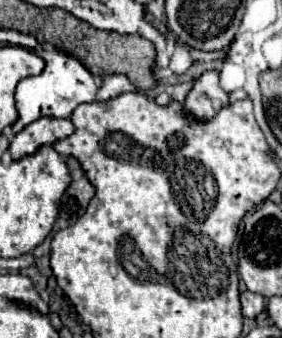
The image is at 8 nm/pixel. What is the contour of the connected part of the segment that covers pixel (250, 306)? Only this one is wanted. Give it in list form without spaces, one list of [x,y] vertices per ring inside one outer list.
[[[242,292],[240,294],[240,302],[242,302],[242,314],[246,318],[256,318],[260,312],[264,312],[266,304],[264,304],[264,296],[254,294],[254,292]]]

